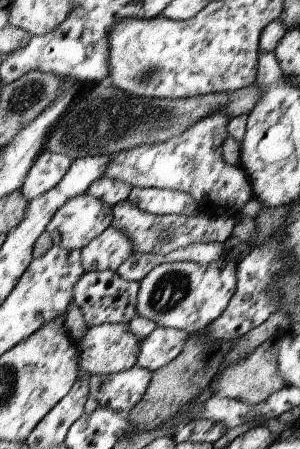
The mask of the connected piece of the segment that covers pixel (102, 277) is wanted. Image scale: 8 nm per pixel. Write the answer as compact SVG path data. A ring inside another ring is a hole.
M114 271L85 272L74 287L74 304L82 310L88 328L104 323L120 325L130 323L137 317L136 299L140 285L138 282L125 281Z

